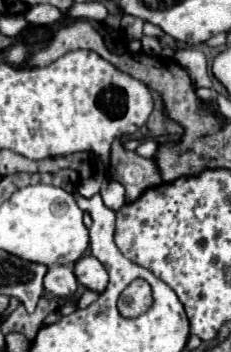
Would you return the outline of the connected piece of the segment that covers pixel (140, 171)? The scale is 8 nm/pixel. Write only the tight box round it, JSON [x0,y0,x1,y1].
[108,139,162,203]

